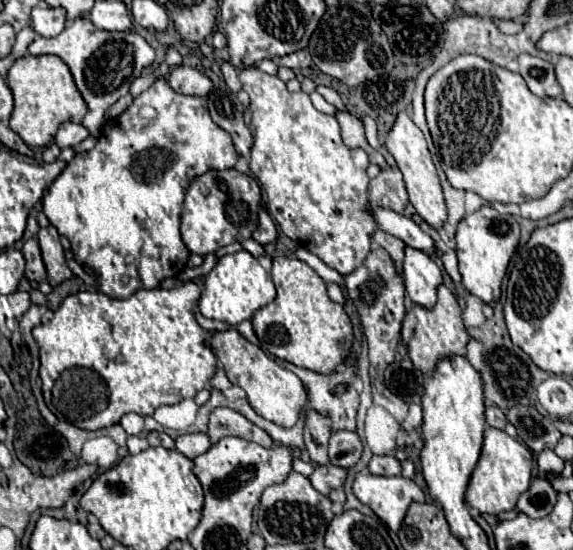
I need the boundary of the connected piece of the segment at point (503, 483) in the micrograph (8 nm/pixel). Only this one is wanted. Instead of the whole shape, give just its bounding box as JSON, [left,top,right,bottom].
[466,427,532,515]

